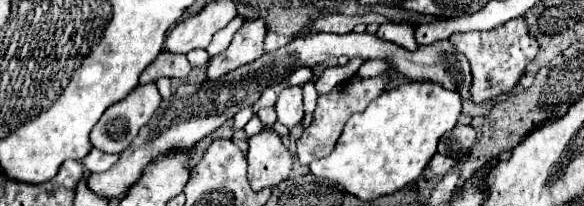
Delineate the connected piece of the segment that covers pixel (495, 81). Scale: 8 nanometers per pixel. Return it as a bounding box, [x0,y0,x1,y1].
[450,17,538,103]

